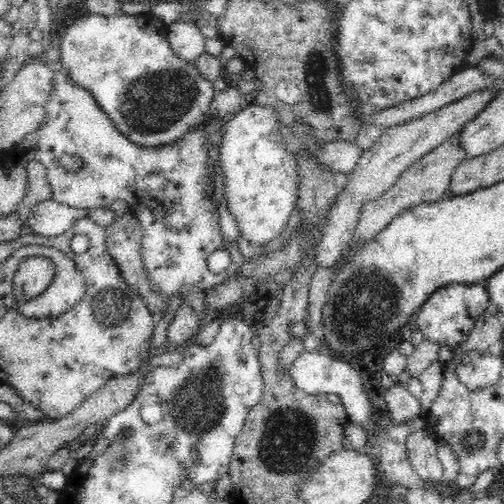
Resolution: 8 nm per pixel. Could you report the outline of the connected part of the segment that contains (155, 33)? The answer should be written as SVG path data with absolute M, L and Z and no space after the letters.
M149 14L80 17L61 36L61 61L74 84L85 88L115 127L138 146L154 147L182 138L208 112L215 90L196 65L178 59L167 37L169 25Z

